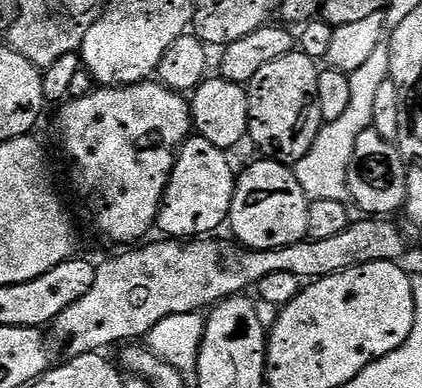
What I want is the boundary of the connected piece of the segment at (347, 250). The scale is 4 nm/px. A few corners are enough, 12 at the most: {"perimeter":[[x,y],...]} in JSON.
{"perimeter":[[390,217],[280,249],[126,249],[48,327],[63,360],[141,340],[271,273],[401,260]]}

